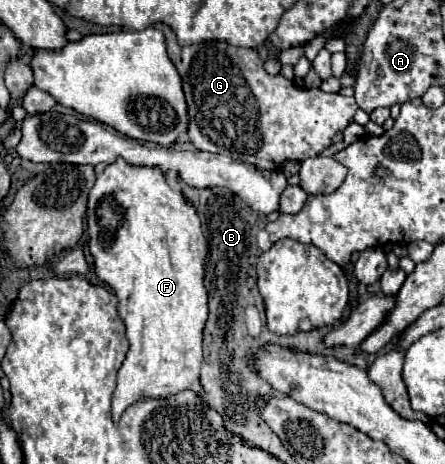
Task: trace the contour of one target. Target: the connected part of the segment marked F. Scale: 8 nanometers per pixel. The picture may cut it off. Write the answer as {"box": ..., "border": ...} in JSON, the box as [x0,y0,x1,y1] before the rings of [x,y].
{"box":[87,157,207,421],"border":[[[119,157],[97,175],[89,191],[87,233],[89,249],[95,257],[95,273],[113,287],[129,339],[129,351],[117,373],[117,389],[113,393],[113,421],[123,415],[125,407],[143,397],[165,397],[183,389],[193,389],[203,395],[199,367],[203,361],[201,333],[207,319],[207,291],[203,285],[207,241],[195,207],[181,191],[169,187],[159,167],[129,165]]]}

